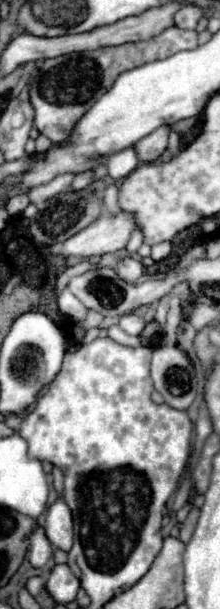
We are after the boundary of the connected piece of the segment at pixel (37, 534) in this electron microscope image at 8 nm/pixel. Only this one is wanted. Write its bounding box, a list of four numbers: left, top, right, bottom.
[29,526,53,568]

